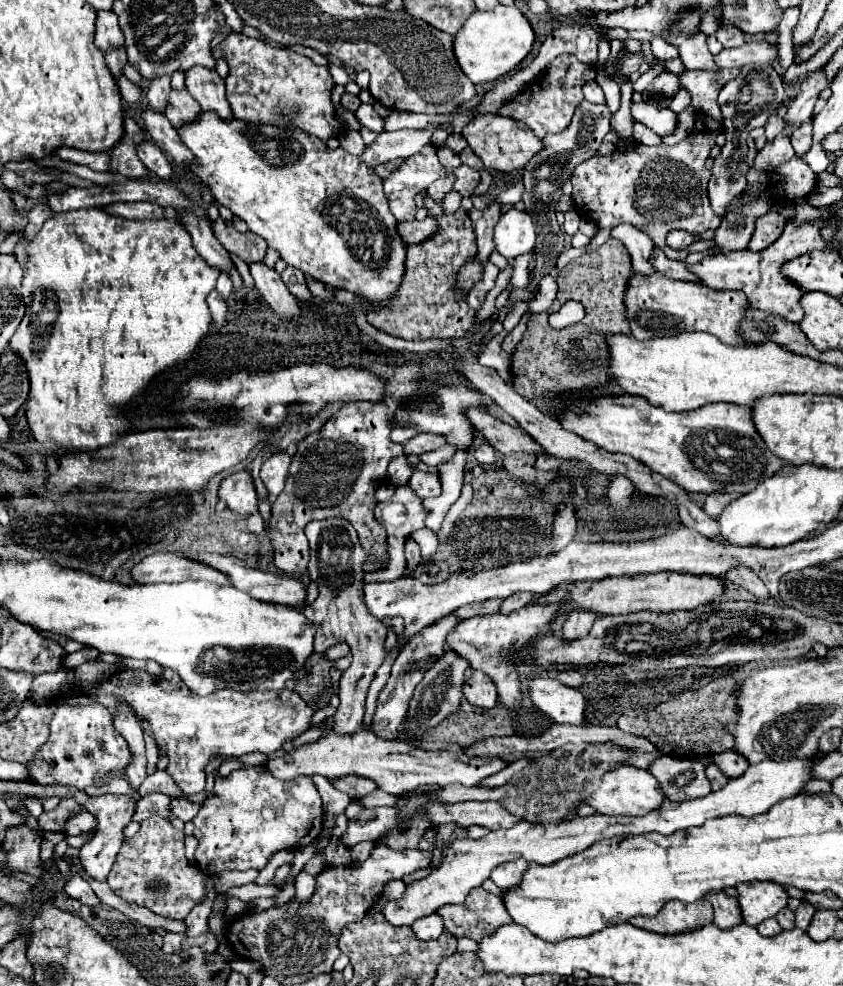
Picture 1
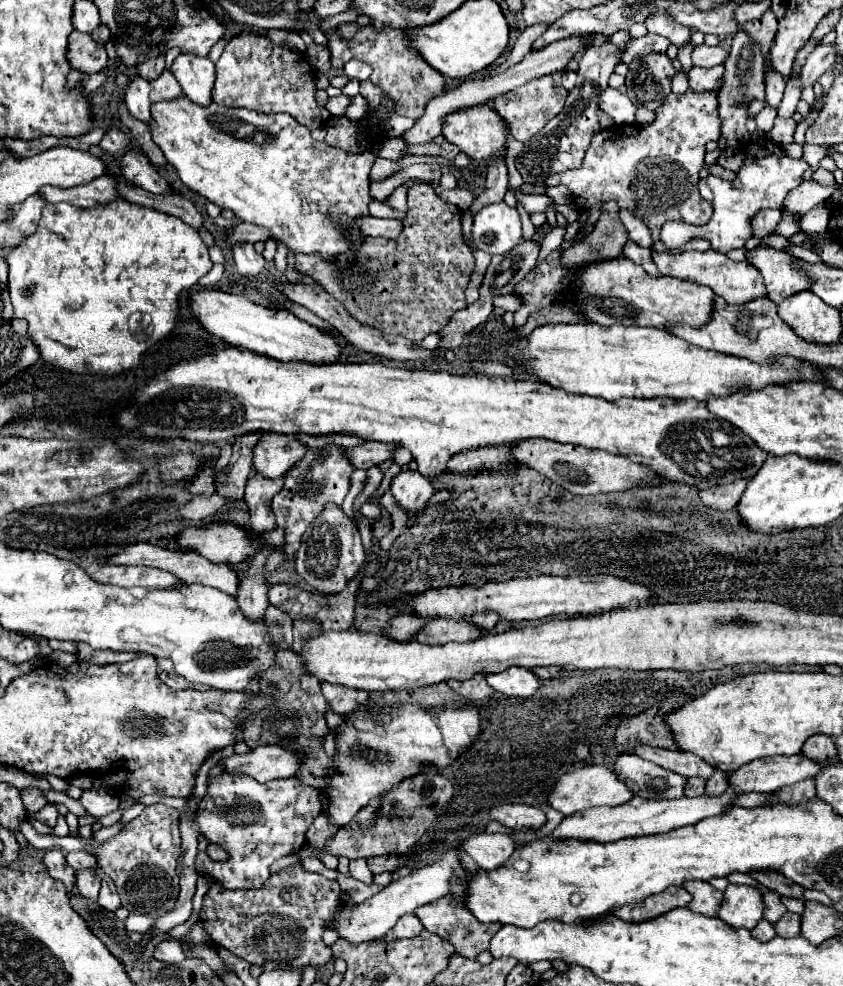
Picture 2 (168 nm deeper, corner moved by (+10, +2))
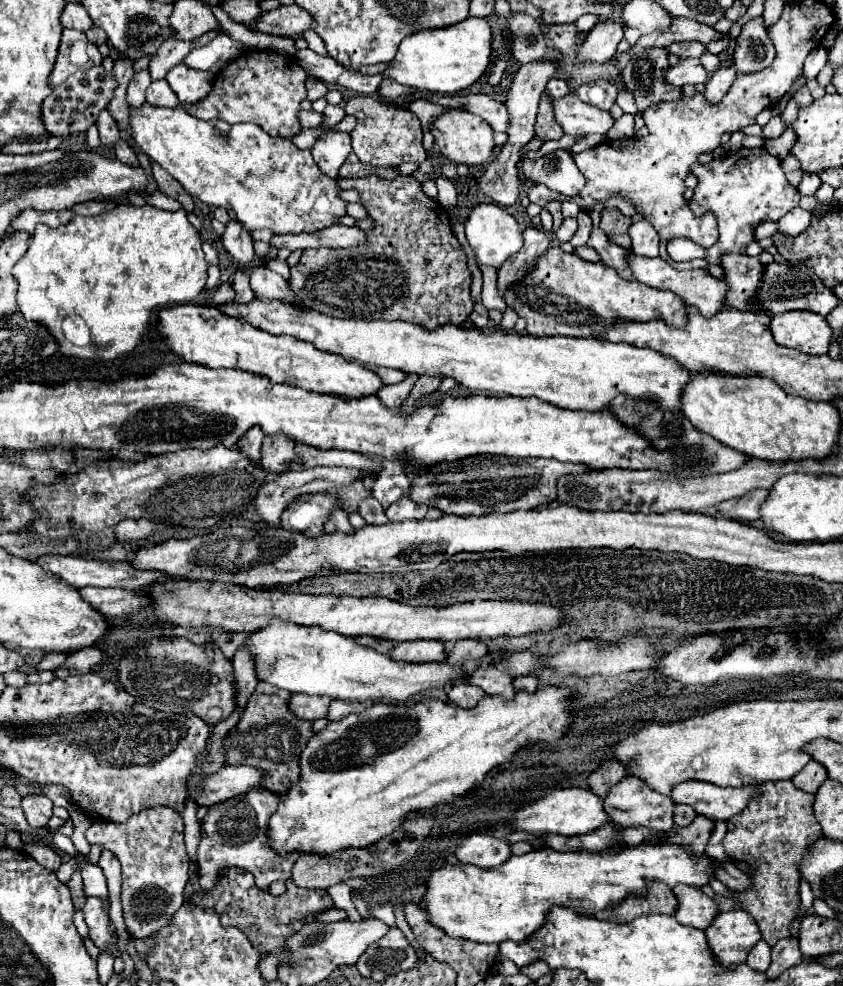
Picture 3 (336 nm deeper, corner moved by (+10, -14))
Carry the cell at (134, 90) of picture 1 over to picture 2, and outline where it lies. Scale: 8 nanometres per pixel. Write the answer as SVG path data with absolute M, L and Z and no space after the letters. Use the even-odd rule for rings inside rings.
M76 30L70 34L68 60L72 68L86 74L96 74L108 66L106 50L100 48L90 36L84 36L82 32L76 32Z

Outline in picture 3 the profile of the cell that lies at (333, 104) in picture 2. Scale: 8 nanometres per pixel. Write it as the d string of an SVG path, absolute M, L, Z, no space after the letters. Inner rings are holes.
M300 110L298 122L300 122L302 128L318 128L320 122L322 122L322 114L312 112L312 110L308 110L308 112L306 110Z

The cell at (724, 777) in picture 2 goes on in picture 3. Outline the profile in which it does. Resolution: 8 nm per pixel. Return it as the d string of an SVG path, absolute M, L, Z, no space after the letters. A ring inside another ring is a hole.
M696 816L690 826L686 828L674 826L672 830L664 832L664 836L660 836L658 832L658 834L648 836L644 842L672 842L680 846L690 846L696 856L702 856L708 844L708 838L712 834L712 826L714 826L712 820L704 820L704 816Z

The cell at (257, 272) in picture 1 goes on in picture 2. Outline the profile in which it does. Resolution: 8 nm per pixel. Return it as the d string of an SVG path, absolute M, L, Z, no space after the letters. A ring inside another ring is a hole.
M244 244L240 248L232 248L234 250L234 262L236 262L236 268L238 272L244 276L244 278L256 278L264 266L266 266L266 260L262 258L262 254L258 254L254 250L252 244Z

